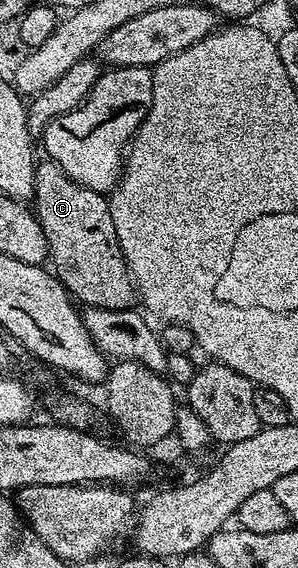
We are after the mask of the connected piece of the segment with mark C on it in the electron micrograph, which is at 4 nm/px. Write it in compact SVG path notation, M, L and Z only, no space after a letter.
M47 158L41 159L35 165L35 177L34 211L42 226L42 234L46 234L50 268L56 279L68 291L69 297L89 308L131 309L135 305L132 303L137 303L138 293L135 284L132 283L132 275L128 273L128 263L122 254L118 234L114 230L114 218L110 218L109 197L105 193L95 192L78 182L74 182L62 170L62 166L58 166Z

